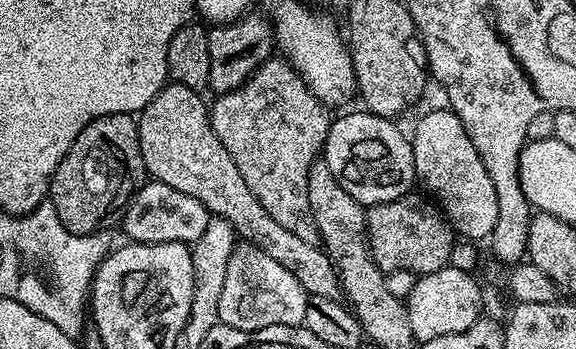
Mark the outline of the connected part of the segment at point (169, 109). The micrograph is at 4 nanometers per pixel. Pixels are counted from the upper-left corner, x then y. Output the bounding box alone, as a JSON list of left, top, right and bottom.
[136,82,342,299]

